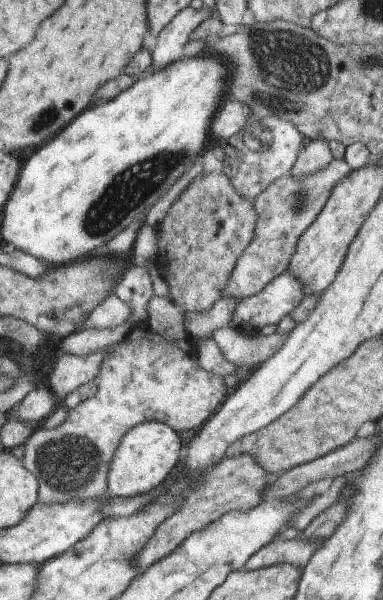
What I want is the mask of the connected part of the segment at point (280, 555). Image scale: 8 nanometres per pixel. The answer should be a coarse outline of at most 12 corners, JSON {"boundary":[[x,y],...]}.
{"boundary":[[277,540],[243,564],[243,572],[293,564],[303,568],[321,542]]}

